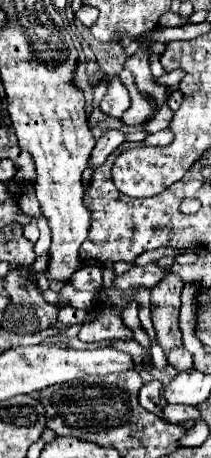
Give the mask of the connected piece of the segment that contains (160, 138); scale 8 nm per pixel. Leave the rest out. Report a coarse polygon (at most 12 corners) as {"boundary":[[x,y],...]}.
{"boundary":[[161,130],[148,135],[131,146],[161,146],[167,138],[173,138],[171,130]]}

